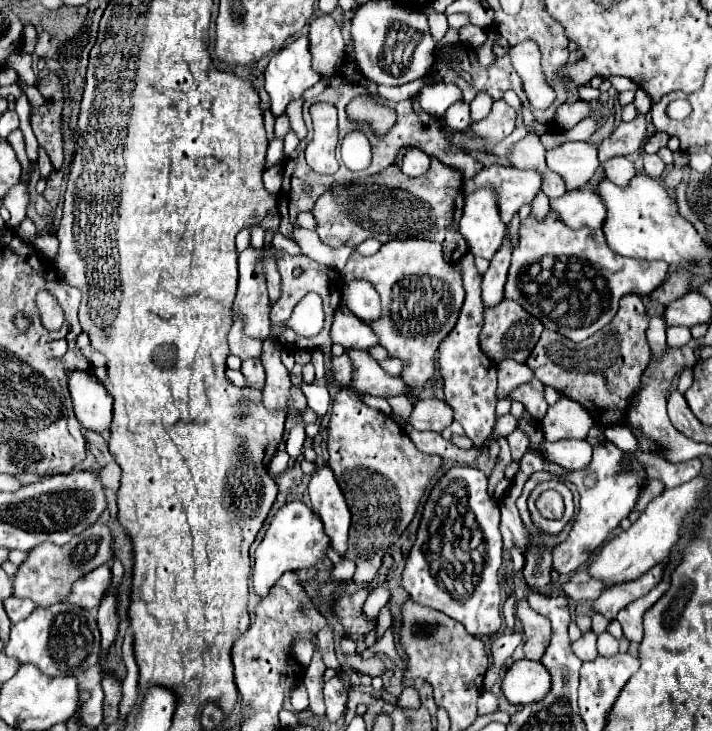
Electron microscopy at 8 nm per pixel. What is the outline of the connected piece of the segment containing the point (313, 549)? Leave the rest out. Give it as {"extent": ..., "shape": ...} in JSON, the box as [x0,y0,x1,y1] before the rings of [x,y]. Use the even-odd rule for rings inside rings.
{"extent":[251,500,329,598],"shape":[[[295,500],[295,502],[287,502],[285,506],[281,506],[267,528],[265,538],[261,540],[261,544],[255,550],[255,564],[251,570],[253,594],[257,598],[265,598],[269,594],[269,590],[273,588],[273,584],[285,572],[315,566],[325,556],[327,542],[329,542],[329,538],[323,532],[323,524],[321,524],[319,516],[313,510],[309,510],[303,502]]]}

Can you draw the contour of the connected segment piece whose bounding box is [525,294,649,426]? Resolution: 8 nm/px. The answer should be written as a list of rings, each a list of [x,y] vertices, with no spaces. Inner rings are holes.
[[[629,294],[623,296],[615,318],[583,342],[571,342],[557,332],[545,330],[525,364],[545,386],[583,404],[601,426],[615,426],[625,418],[641,372],[649,364],[649,344],[645,338],[647,324],[649,314],[645,312],[641,298]]]

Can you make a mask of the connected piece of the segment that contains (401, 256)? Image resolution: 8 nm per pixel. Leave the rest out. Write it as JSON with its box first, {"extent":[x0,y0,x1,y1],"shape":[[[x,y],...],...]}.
{"extent":[341,240,465,388],"shape":[[[391,240],[381,246],[373,256],[361,256],[353,252],[341,270],[341,278],[367,280],[381,296],[383,320],[371,324],[381,340],[381,346],[393,356],[407,362],[401,378],[411,388],[423,388],[435,376],[435,354],[439,342],[457,324],[465,290],[461,276],[445,262],[443,250],[431,240]]]}

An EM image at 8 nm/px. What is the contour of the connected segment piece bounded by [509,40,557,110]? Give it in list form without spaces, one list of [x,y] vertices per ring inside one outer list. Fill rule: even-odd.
[[[531,40],[515,44],[509,48],[509,56],[513,62],[513,68],[517,70],[517,74],[521,76],[523,82],[523,90],[529,100],[529,104],[533,108],[545,110],[553,104],[555,100],[555,90],[549,86],[545,74],[543,74],[543,66],[541,66],[541,52],[539,46]],[[549,90],[549,96],[547,96]]]

